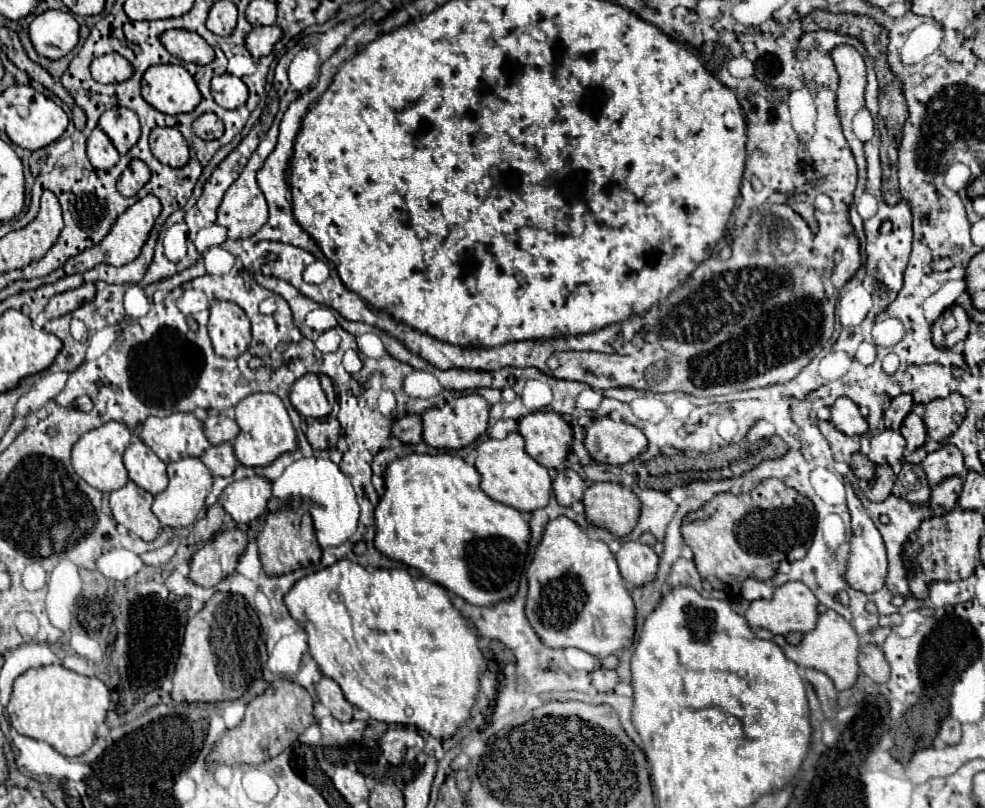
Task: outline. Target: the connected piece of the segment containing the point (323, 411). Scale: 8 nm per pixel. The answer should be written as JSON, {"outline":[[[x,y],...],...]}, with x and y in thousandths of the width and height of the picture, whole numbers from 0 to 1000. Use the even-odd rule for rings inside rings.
{"outline":[[[311,463],[296,475],[294,498],[309,520],[329,517],[339,507],[341,483],[331,463]]]}

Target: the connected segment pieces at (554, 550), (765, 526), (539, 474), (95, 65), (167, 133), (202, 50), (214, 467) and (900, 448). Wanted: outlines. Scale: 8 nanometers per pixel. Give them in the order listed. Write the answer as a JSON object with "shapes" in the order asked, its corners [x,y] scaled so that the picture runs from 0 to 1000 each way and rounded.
{"shapes":[[[[571,639],[556,646],[552,666],[544,678],[542,693],[534,705],[534,715],[536,715],[534,762],[554,800],[558,802],[583,800],[609,817],[629,807],[631,802],[642,800],[646,780],[646,752],[636,720],[631,720],[625,691],[611,668],[599,666],[583,644]]],[[[782,592],[774,597],[770,604],[765,604],[759,611],[729,611],[725,614],[717,626],[713,626],[707,634],[701,634],[694,641],[692,649],[692,663],[696,673],[705,683],[705,696],[715,718],[723,723],[725,730],[733,730],[737,735],[743,735],[743,725],[747,723],[747,738],[751,735],[751,723],[757,715],[776,718],[780,720],[794,693],[812,693],[818,688],[824,666],[826,666],[828,641],[826,641],[826,626],[820,616],[812,614],[808,606],[800,604],[796,597]]],[[[518,535],[512,545],[493,542],[485,550],[485,567],[483,567],[483,582],[489,587],[489,606],[528,634],[542,634],[558,619],[558,604],[560,594],[552,577],[548,577],[542,567],[538,567],[532,557],[532,542],[526,535]]],[[[108,67],[93,77],[91,89],[95,99],[102,104],[118,104],[118,101],[128,101],[128,97],[132,97],[136,84],[122,67]]],[[[156,158],[152,163],[154,191],[175,208],[185,208],[191,203],[191,178],[179,158]]],[[[171,37],[164,42],[164,54],[175,69],[185,72],[201,82],[209,82],[217,74],[215,57],[201,42],[189,37]]],[[[234,547],[211,554],[203,569],[217,589],[236,589],[242,577],[242,569],[238,572],[238,554]]],[[[895,532],[895,535],[887,537],[883,547],[885,547],[885,554],[881,559],[881,567],[887,574],[908,577],[910,572],[916,569],[916,562],[918,562],[918,554],[920,554],[920,545],[916,542],[914,535]]]]}

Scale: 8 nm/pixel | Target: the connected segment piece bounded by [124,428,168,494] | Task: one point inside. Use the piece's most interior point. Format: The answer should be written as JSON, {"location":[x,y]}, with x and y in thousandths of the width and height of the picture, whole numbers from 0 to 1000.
{"location":[148,582]}

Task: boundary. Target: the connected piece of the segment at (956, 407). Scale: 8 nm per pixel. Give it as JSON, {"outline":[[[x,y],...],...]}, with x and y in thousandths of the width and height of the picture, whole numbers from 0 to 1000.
{"outline":[[[964,488],[960,493],[952,493],[940,500],[938,525],[942,530],[942,540],[950,547],[962,545],[981,515],[981,498],[975,488]]]}

